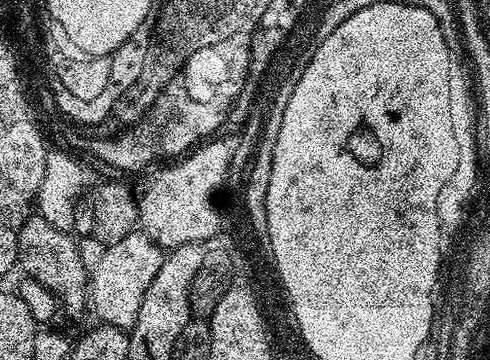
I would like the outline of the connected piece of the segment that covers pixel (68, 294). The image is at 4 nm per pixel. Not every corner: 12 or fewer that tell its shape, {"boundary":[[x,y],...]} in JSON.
{"boundary":[[32,214],[18,266],[71,311],[89,299],[76,236]]}

